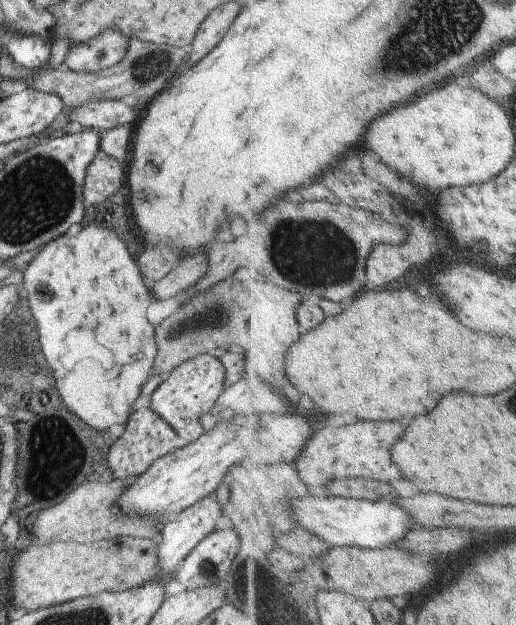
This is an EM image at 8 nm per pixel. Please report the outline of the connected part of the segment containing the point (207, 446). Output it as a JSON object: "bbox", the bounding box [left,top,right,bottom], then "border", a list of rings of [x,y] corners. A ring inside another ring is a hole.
{"bbox":[113,410,323,524],"border":[[[292,410],[284,414],[273,415],[236,415],[228,417],[225,422],[215,424],[208,432],[202,432],[196,440],[184,446],[170,450],[170,452],[153,460],[143,470],[142,474],[131,479],[125,489],[119,494],[113,506],[122,514],[142,516],[151,515],[160,523],[166,524],[169,520],[178,516],[185,508],[191,507],[196,501],[208,497],[210,492],[220,492],[225,487],[235,485],[244,479],[258,479],[274,469],[274,465],[268,463],[268,456],[276,456],[276,462],[292,464],[294,458],[298,458],[305,444],[310,442],[313,432],[318,426],[323,425],[323,418],[316,411],[316,416],[304,417],[300,414],[292,416]],[[244,452],[260,452],[260,456],[244,456]]]}

